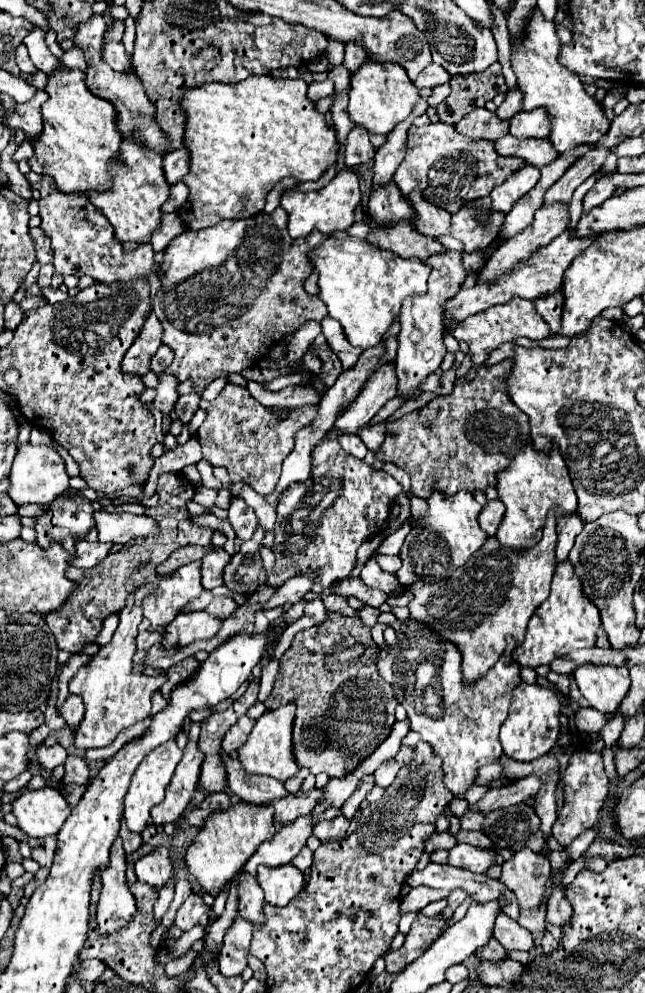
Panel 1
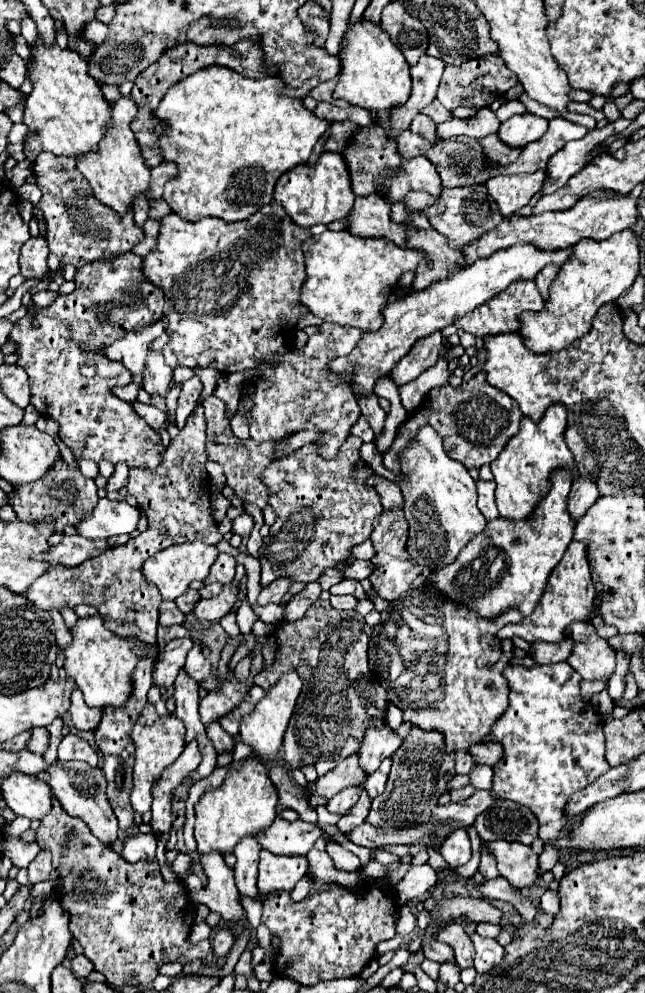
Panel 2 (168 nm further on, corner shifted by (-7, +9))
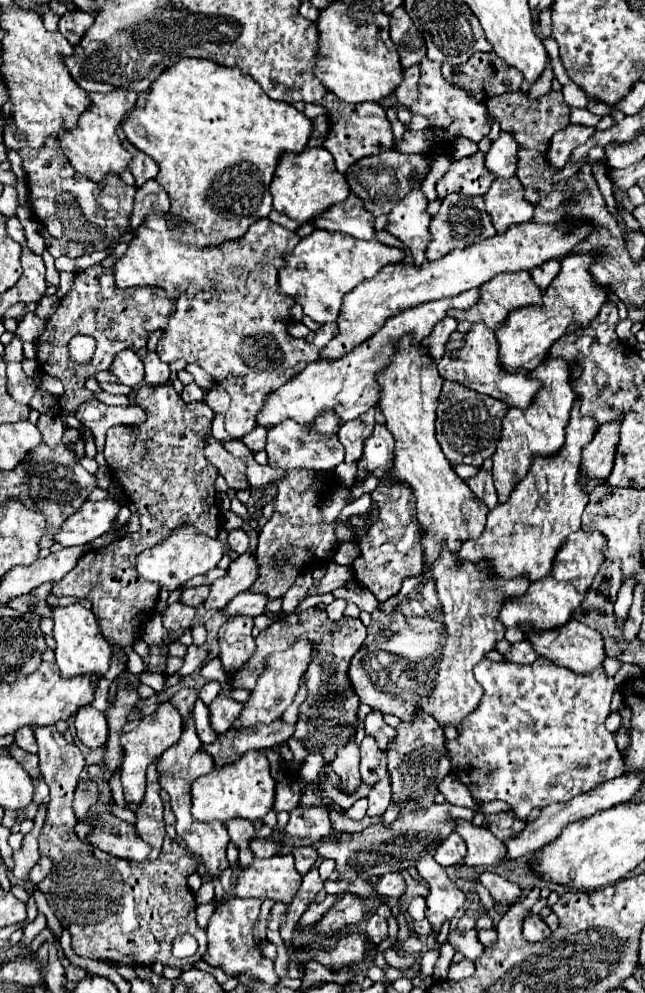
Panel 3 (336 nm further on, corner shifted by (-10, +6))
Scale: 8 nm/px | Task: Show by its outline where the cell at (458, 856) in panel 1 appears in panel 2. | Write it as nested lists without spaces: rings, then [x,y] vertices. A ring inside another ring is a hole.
[[[458,830],[454,834],[448,836],[446,842],[442,842],[442,848],[440,848],[440,854],[442,858],[450,864],[450,866],[462,866],[470,860],[470,840],[466,836],[466,830]]]

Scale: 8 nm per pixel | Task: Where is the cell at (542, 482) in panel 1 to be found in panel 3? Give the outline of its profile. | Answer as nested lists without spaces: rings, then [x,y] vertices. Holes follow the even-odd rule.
[[[545,359],[531,373],[535,379],[541,379],[545,387],[537,393],[527,411],[511,407],[503,419],[503,433],[493,455],[493,481],[497,487],[499,503],[507,503],[511,491],[523,479],[535,457],[551,457],[559,453],[565,445],[565,427],[569,423],[569,411],[575,403],[575,393],[569,385],[569,367],[563,359]]]

